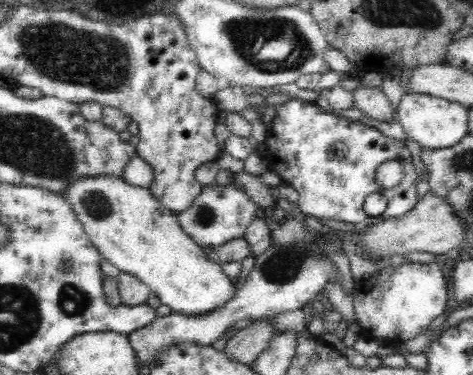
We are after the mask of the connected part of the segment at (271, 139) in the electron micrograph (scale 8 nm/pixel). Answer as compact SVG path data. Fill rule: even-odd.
M295 98L278 105L269 133L262 143L266 170L275 173L283 184L297 190L297 204L309 216L371 226L407 214L418 200L415 167L404 168L403 180L395 188L381 189L375 181L375 170L381 162L397 159L403 166L413 166L411 153L403 141L385 136L360 121L348 120L347 115L338 117L324 112L315 102ZM373 192L387 198L384 213L376 217L363 211L365 198Z

